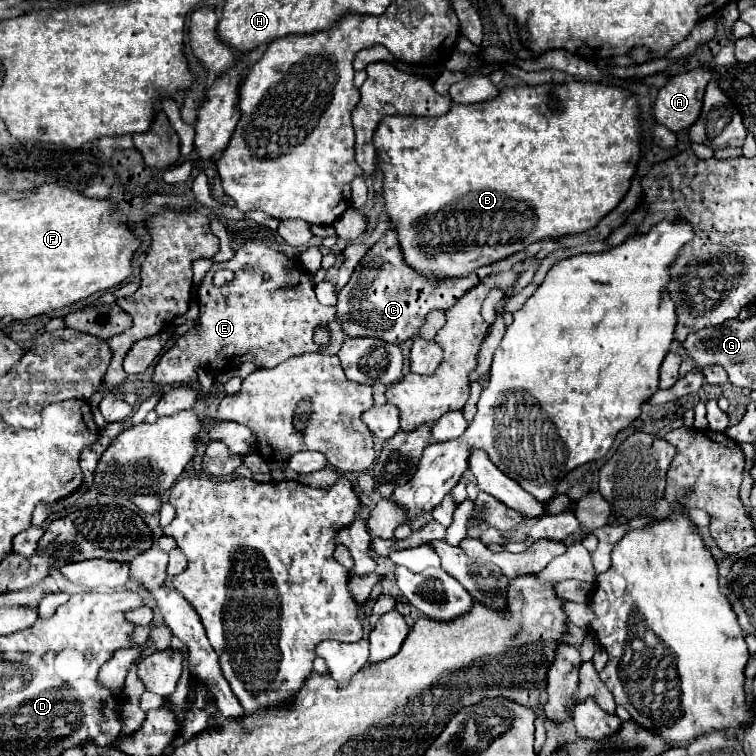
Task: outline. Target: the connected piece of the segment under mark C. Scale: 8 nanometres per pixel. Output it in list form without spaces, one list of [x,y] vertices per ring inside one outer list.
[[[388,230],[360,260],[356,270],[352,272],[348,284],[338,292],[338,320],[342,322],[342,328],[348,336],[372,336],[382,338],[386,342],[400,344],[408,338],[418,336],[424,318],[432,310],[446,310],[454,306],[454,302],[478,282],[478,278],[488,276],[498,270],[510,270],[516,262],[524,260],[526,252],[512,254],[510,258],[504,258],[502,262],[496,262],[494,266],[486,266],[482,270],[476,270],[476,274],[458,278],[458,280],[440,280],[440,278],[422,278],[420,274],[414,274],[400,252],[398,236],[394,230]]]

